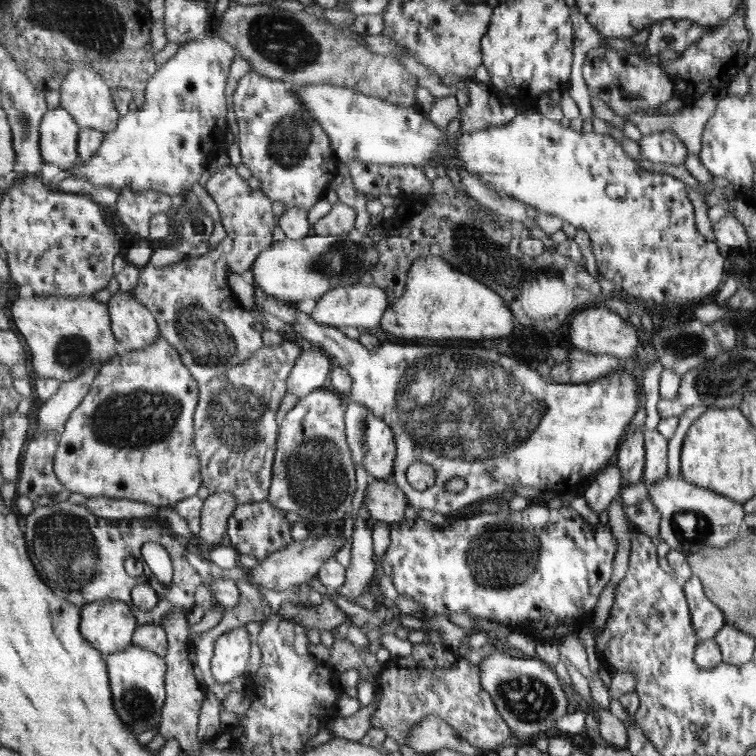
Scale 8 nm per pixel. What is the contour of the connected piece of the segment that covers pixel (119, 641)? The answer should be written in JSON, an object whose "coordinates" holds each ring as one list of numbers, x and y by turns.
{"coordinates":[[101,600,85,605,80,624,81,633,93,647,99,649,107,660,110,654,117,653,134,644,134,634,138,622,131,611,131,605,120,600]]}

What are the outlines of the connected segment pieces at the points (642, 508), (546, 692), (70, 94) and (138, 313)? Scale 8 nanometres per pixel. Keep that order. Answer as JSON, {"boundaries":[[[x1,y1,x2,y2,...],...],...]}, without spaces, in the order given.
{"boundaries":[[[647,498,645,502,635,506,622,503,623,512,627,512,627,518,637,532,651,538,660,537,660,525,662,514,657,510,656,504]],[[496,650,480,663,481,684,493,696,499,714,521,740,556,728,557,720,567,714,567,696,562,680,547,663,534,657,515,658]],[[82,61,61,80,59,95,59,106,73,116,81,129,93,128,107,134,113,132,120,124,122,117,115,108,108,82,105,82,103,76,99,76,91,66,82,66]],[[117,292,107,304,114,335,127,351,143,350,159,340,158,321,144,304,133,296,133,292]]]}

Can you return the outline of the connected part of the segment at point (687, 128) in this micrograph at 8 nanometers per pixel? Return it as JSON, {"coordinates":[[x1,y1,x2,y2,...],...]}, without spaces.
{"coordinates":[[723,88,721,91,705,94,701,100,695,99,695,104,691,108,685,108,683,112,679,110,671,115,631,114,629,120,639,128,642,135,673,130,679,140,687,144,689,154,699,154,705,124,715,114,721,98,727,94,728,90]]}

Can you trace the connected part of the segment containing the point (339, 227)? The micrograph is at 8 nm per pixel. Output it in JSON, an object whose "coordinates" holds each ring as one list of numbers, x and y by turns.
{"coordinates":[[337,201,312,227,316,234,321,236,337,236,355,229,355,220,357,220,357,210]]}

